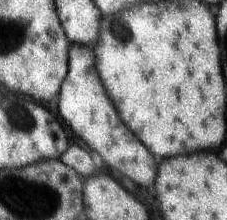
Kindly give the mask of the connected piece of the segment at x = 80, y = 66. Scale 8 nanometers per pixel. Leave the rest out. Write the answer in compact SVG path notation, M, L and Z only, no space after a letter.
M72 44L69 48L69 69L59 94L60 115L81 140L102 156L109 169L117 169L140 187L155 186L158 163L154 161L152 153L122 123L116 107L98 77L94 57L95 53L91 47Z

